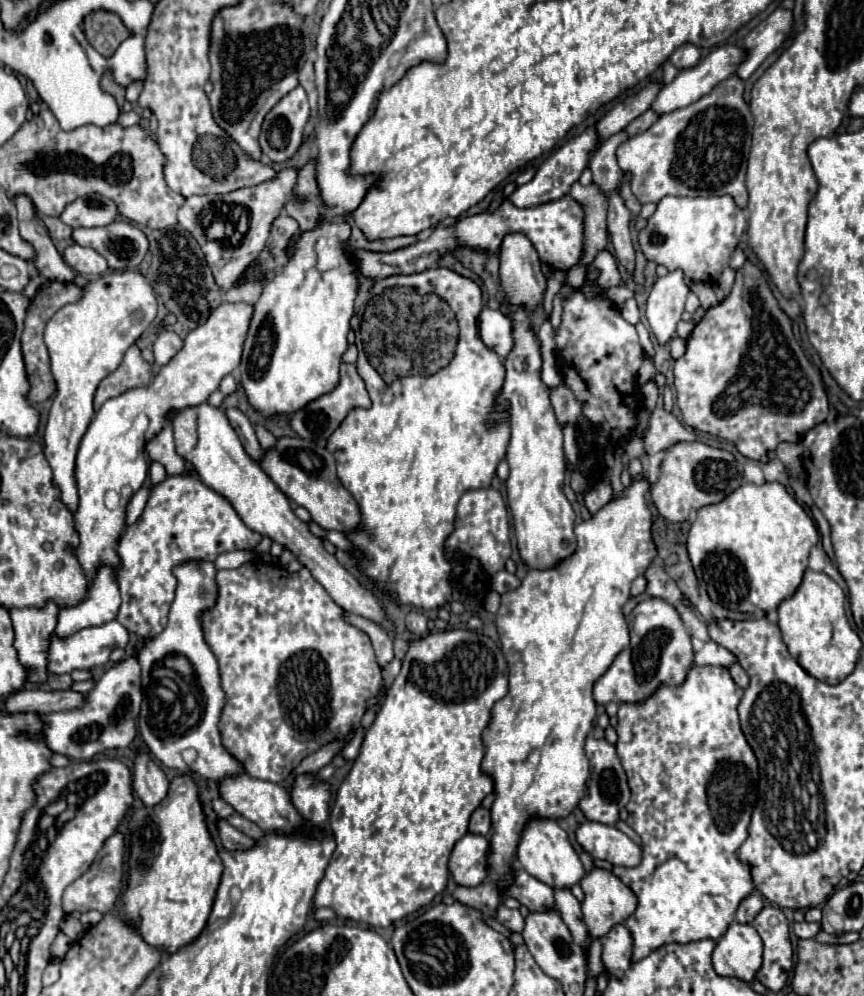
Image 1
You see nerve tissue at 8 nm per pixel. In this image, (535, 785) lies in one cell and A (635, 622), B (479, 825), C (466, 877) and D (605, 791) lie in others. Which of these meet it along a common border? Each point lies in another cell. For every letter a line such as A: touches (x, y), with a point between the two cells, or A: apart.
A: touches (611, 663)
B: touches (491, 822)
C: touches (488, 854)
D: touches (589, 768)

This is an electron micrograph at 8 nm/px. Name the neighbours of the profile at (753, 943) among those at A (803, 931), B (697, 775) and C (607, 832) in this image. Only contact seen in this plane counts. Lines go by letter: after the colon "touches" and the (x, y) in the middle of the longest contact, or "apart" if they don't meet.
A: apart
B: touches (724, 932)
C: apart

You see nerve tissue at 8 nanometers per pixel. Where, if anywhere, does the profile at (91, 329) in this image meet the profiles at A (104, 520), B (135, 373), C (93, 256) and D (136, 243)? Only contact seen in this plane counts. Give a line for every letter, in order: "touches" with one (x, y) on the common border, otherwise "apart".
A: touches (75, 462)
B: touches (110, 373)
C: touches (100, 274)
D: touches (123, 269)

